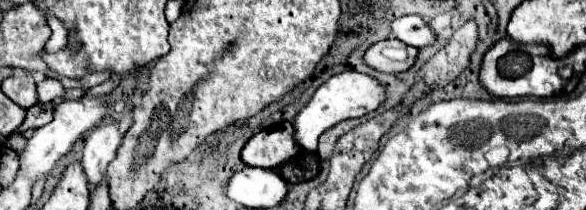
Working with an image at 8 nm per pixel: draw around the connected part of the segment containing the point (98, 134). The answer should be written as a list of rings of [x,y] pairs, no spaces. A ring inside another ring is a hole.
[[[115,122],[101,124],[89,132],[81,164],[91,190],[103,182],[107,166],[115,158],[117,148],[121,146],[121,138],[123,138],[121,128]]]

